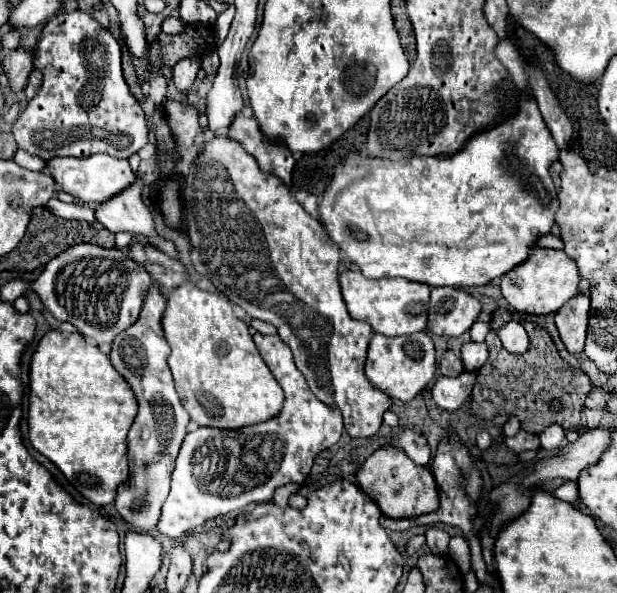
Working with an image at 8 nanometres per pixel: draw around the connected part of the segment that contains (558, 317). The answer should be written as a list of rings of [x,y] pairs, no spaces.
[[[577,294],[555,314],[555,326],[569,354],[581,354],[589,320],[589,296]]]

